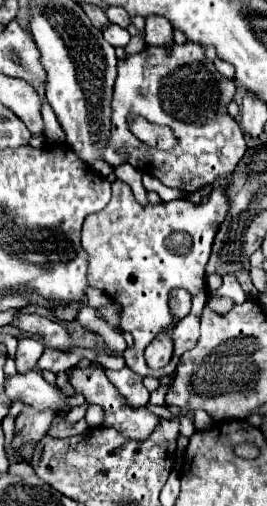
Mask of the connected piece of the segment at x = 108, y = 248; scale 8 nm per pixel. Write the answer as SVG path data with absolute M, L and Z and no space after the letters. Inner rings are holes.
M228 178L216 180L210 200L206 204L194 204L190 200L172 200L172 202L162 202L162 204L148 204L146 208L142 204L138 204L132 196L132 190L128 184L116 180L112 184L112 200L108 202L108 206L96 214L86 216L86 222L82 226L82 246L88 252L88 280L92 288L102 290L112 302L122 304L124 312L120 316L120 326L124 332L130 332L134 336L134 346L130 350L124 352L124 360L126 366L130 370L134 370L140 376L152 376L152 378L162 378L168 376L176 370L178 358L190 350L196 340L198 340L198 314L202 314L202 308L208 302L208 286L206 286L206 262L210 256L210 248L212 248L212 240L216 236L216 230L220 226L220 222L226 216L228 210L228 200L222 194L222 186L226 184ZM174 288L186 288L192 296L192 310L186 318L182 318L180 322L172 322L172 314L168 312L168 294ZM162 330L172 330L172 338L174 338L174 354L172 360L168 362L168 366L160 368L160 370L152 370L148 368L146 360L144 360L144 348L154 340L154 336Z

